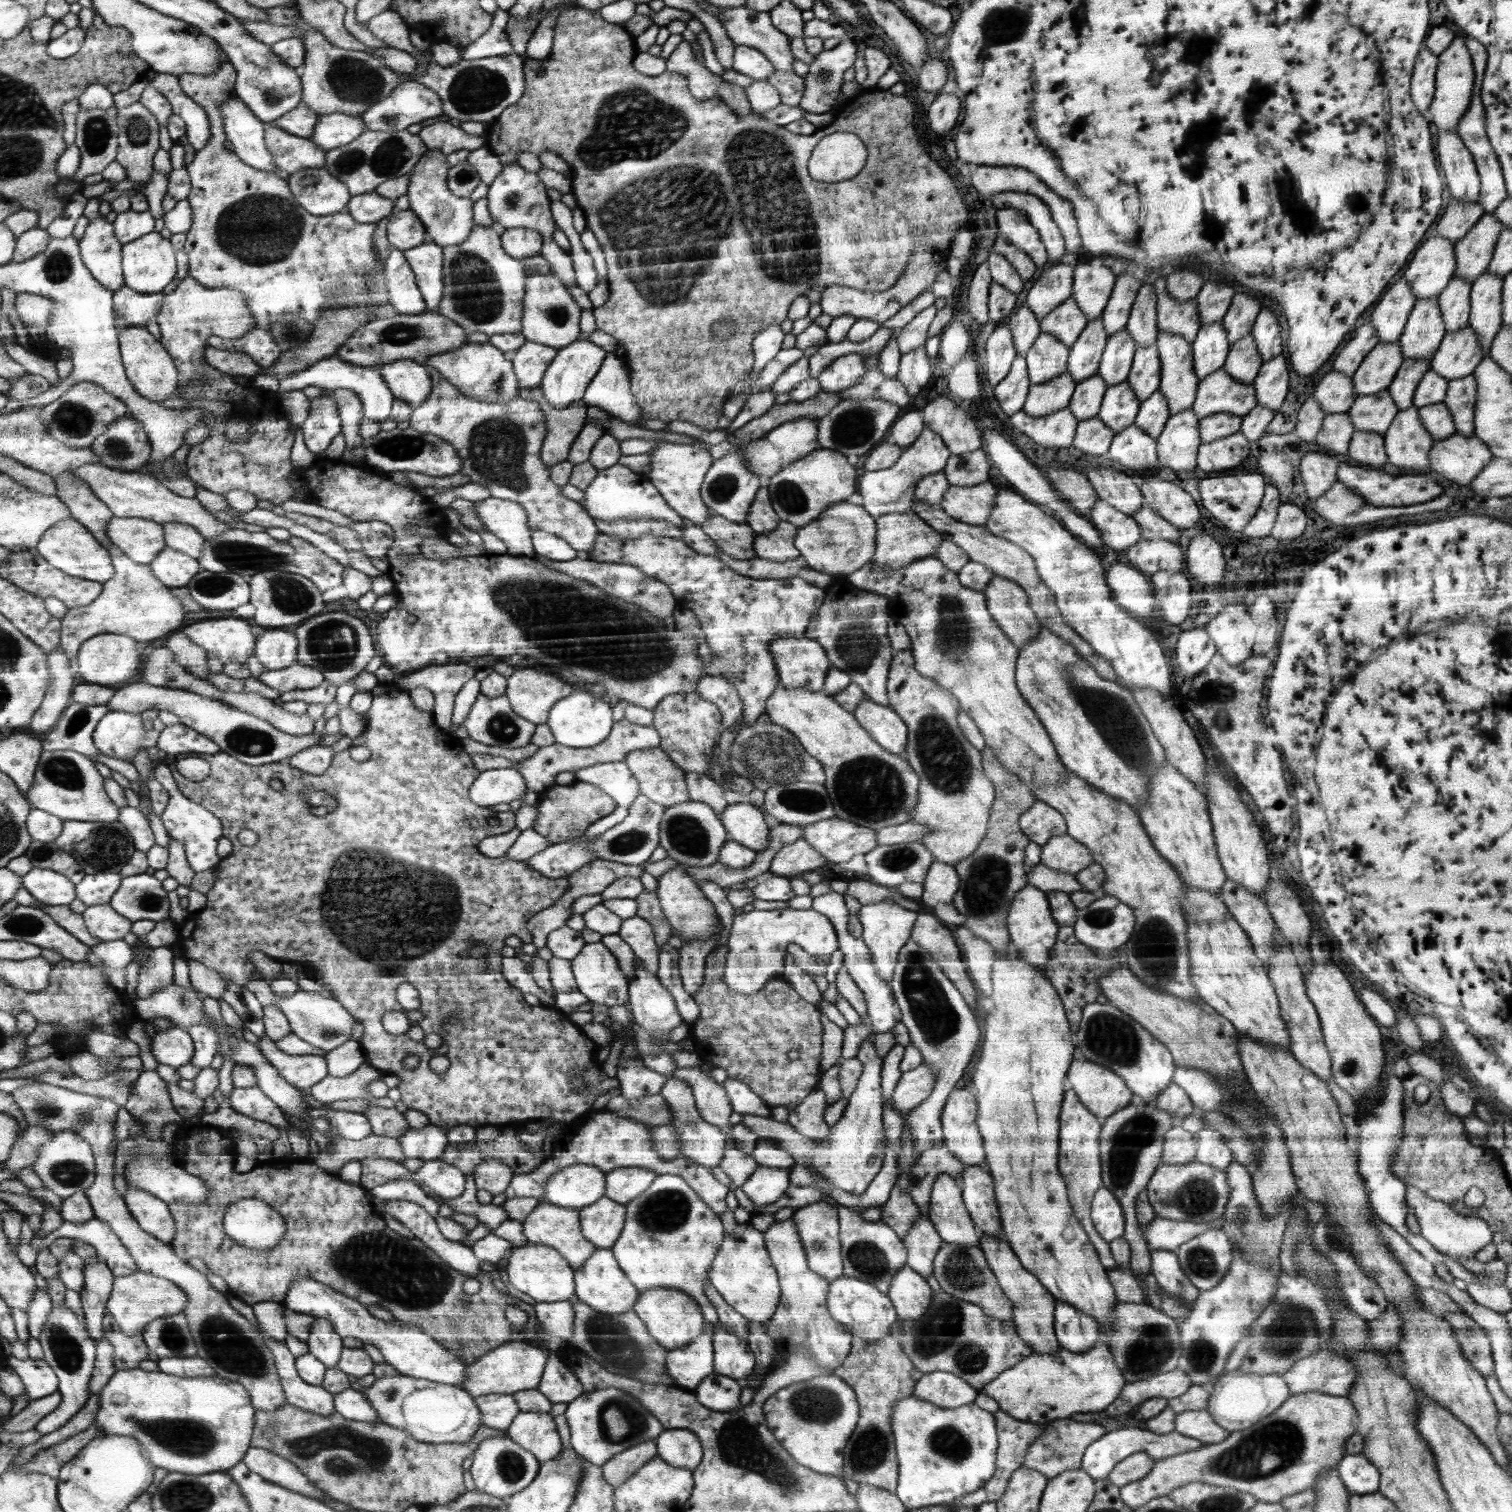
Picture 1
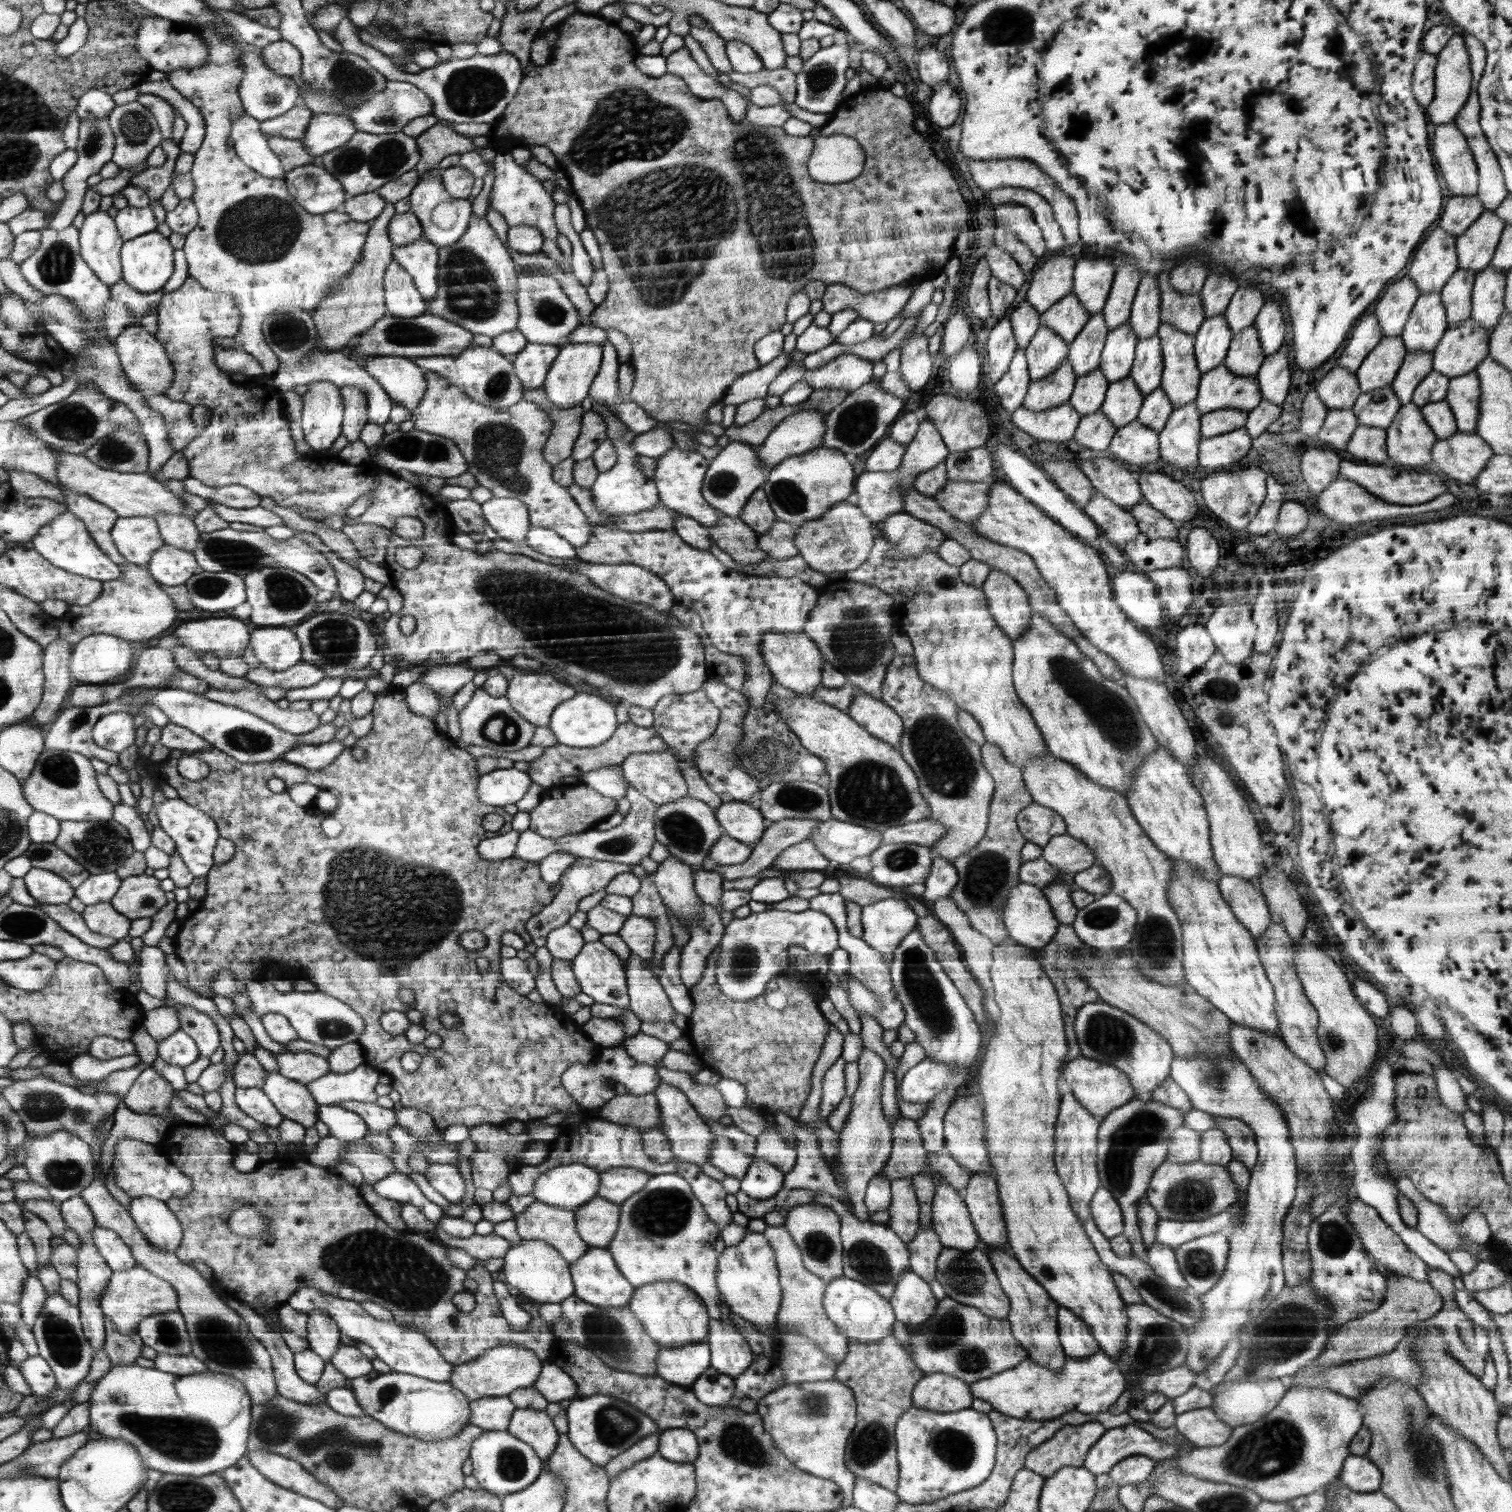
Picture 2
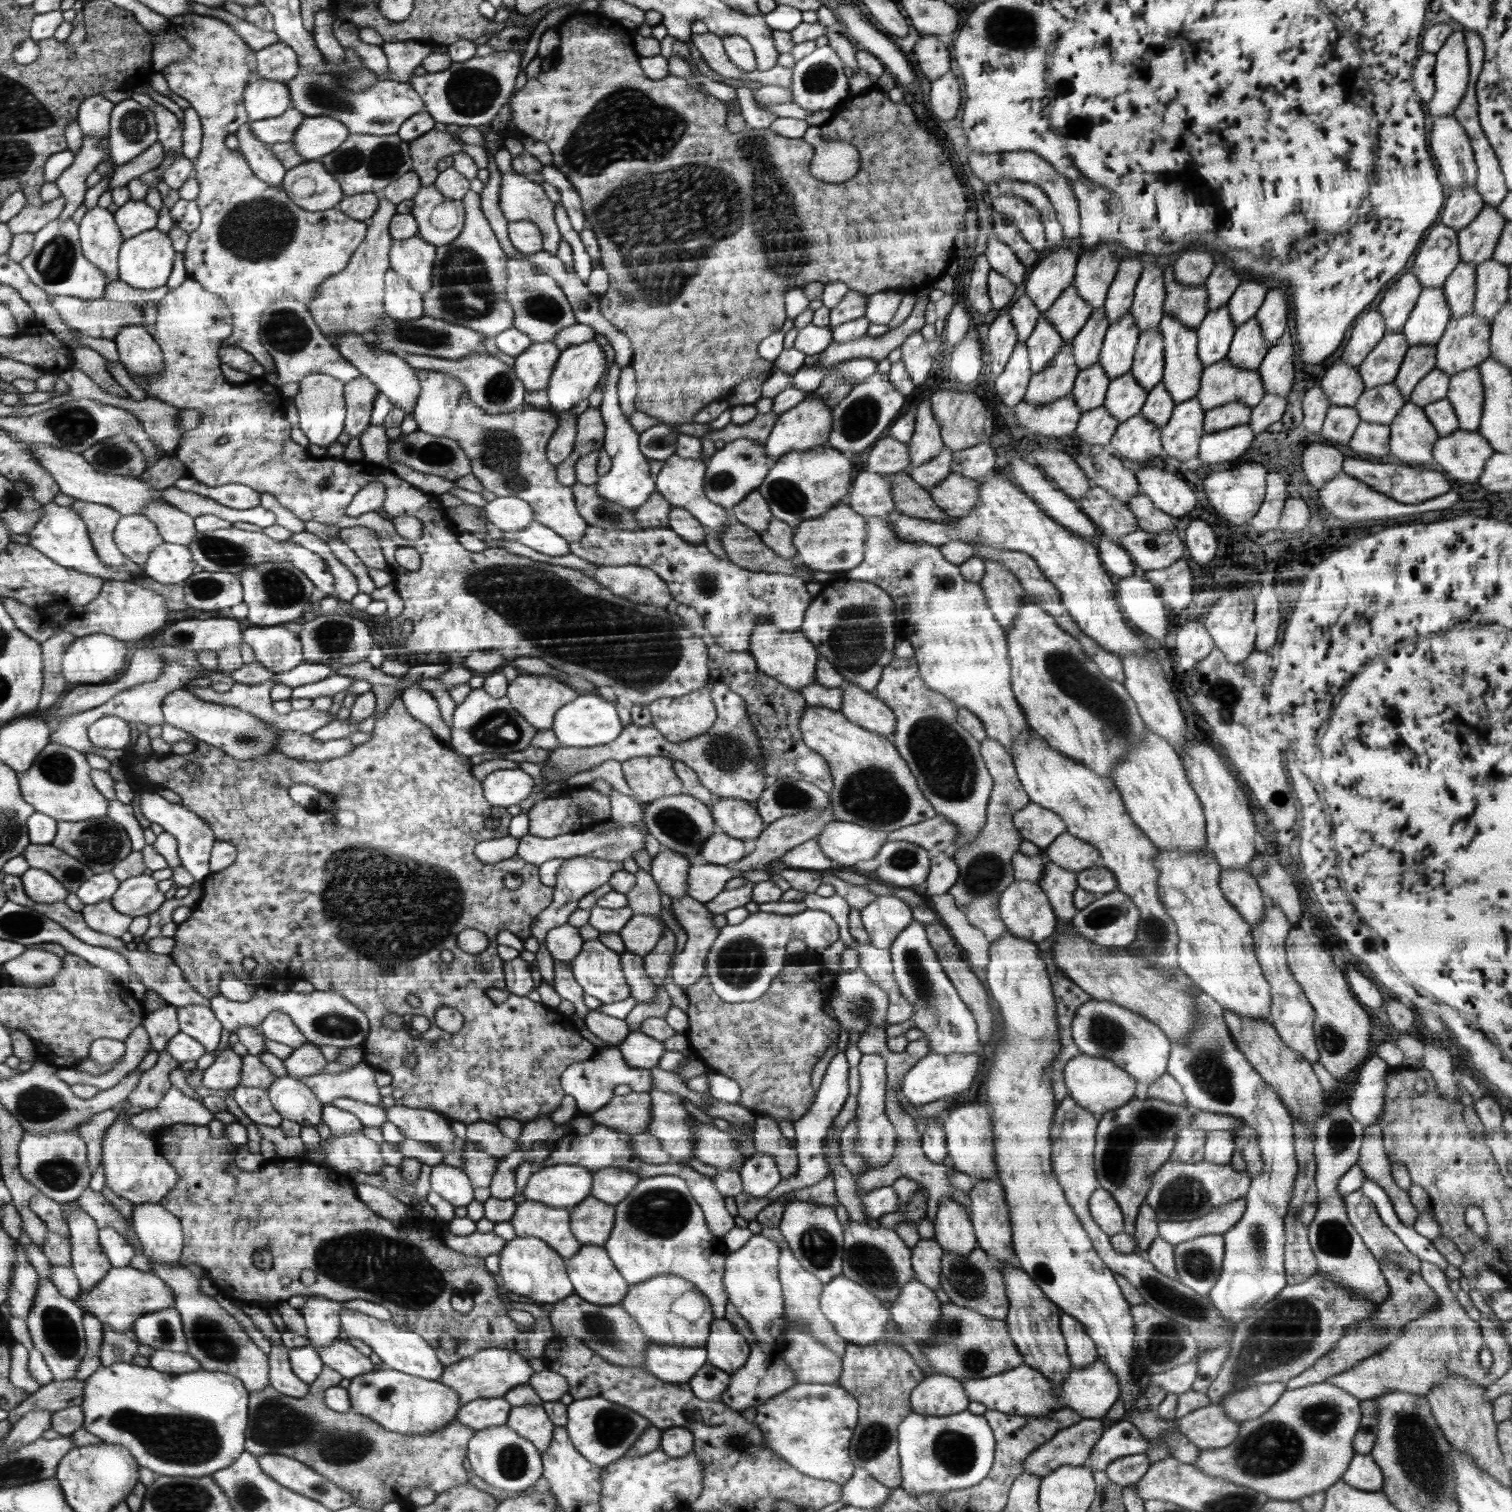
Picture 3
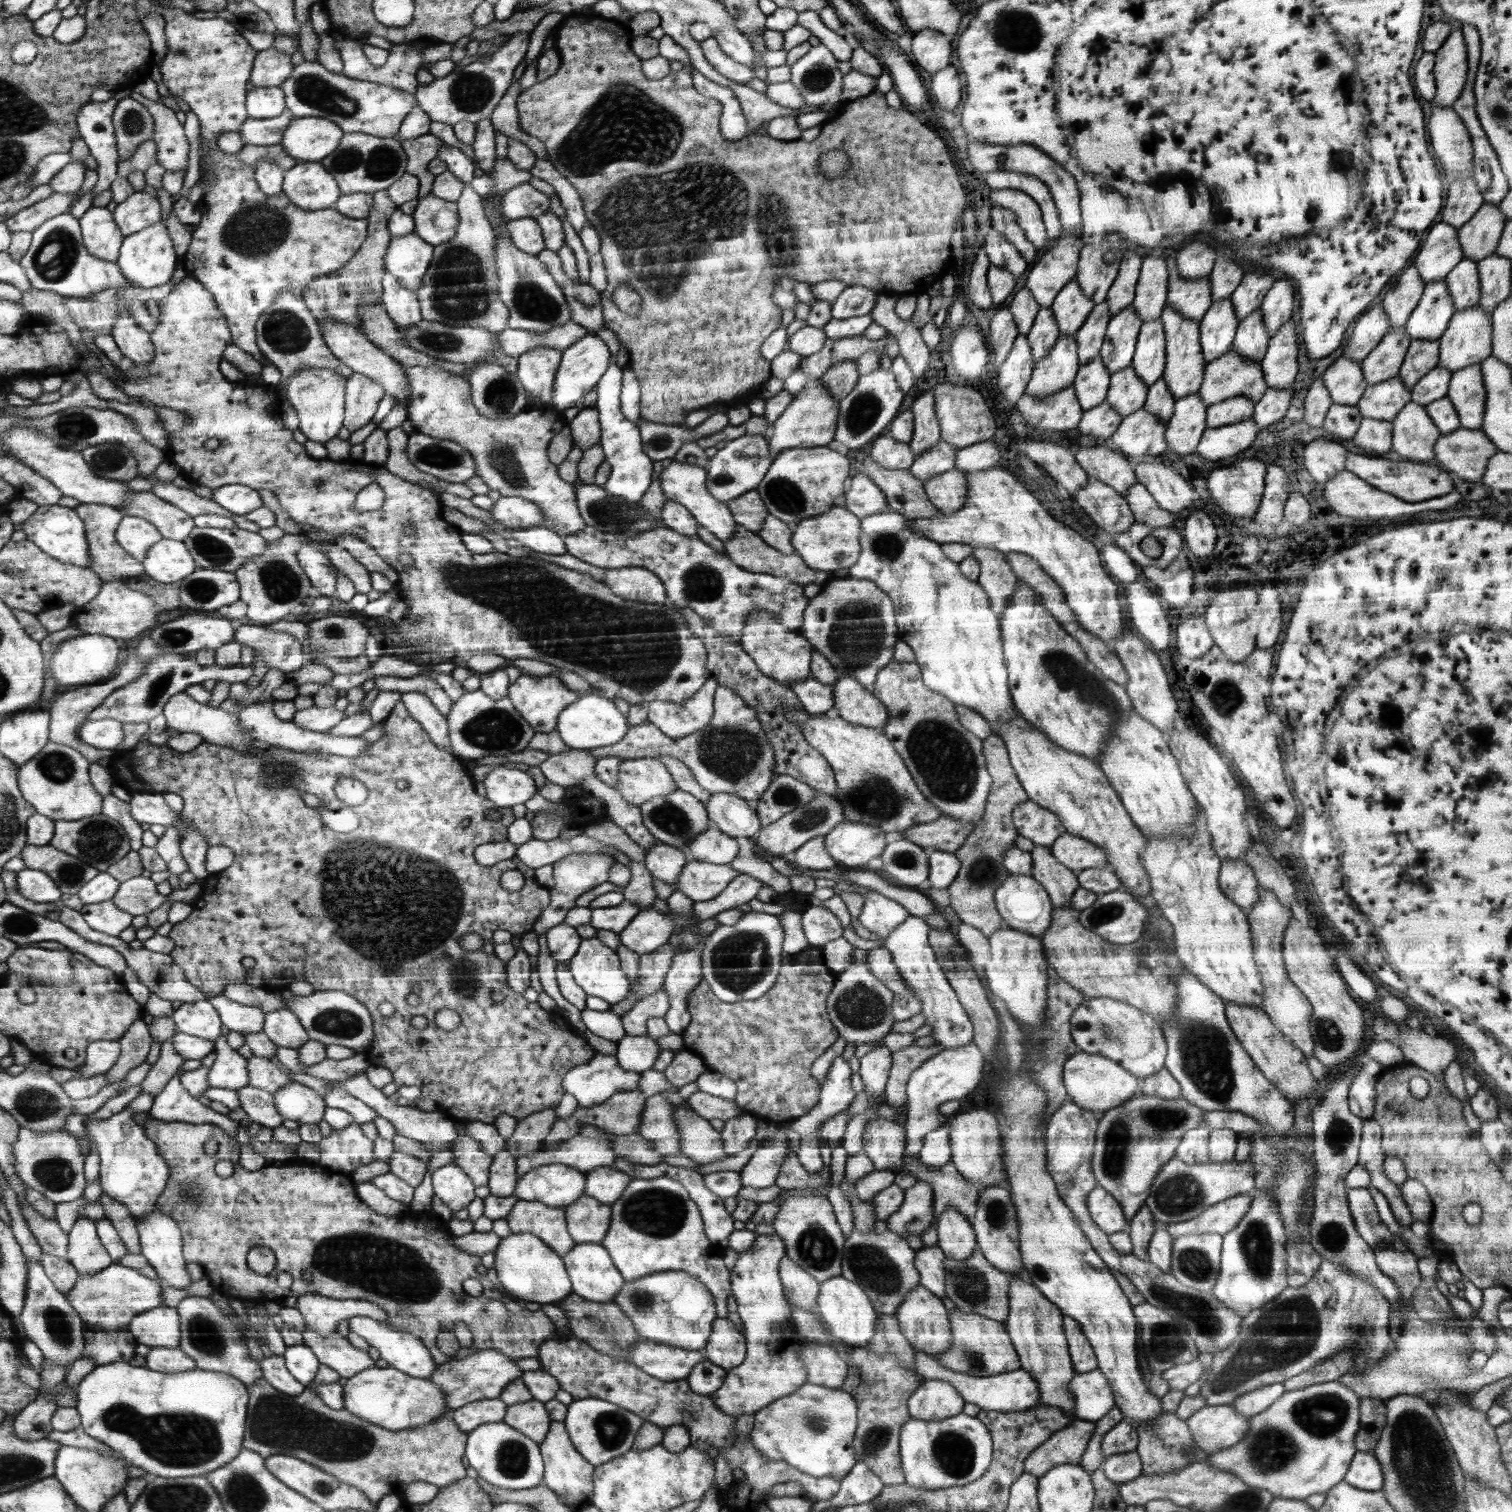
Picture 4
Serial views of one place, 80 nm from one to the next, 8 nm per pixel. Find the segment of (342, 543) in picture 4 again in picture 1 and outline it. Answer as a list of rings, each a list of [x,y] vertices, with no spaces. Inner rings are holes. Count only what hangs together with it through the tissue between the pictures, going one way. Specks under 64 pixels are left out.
[[[381,520],[355,521],[349,527],[359,533],[359,540],[362,540],[363,545],[361,551],[369,557],[381,558],[395,539],[394,529],[388,523]]]

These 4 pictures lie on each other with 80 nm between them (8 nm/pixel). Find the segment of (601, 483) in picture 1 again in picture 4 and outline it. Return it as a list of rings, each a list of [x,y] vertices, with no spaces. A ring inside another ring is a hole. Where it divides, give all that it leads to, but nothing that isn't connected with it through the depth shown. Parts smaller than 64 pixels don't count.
[[[613,361],[596,388],[598,402],[596,402],[595,408],[598,409],[601,425],[601,440],[598,444],[602,446],[603,452],[606,454],[606,461],[610,465],[610,474],[603,488],[606,494],[620,496],[626,502],[640,503],[644,492],[650,488],[652,482],[653,460],[644,450],[642,434],[639,433],[638,426],[623,416],[622,401],[620,400],[622,387],[623,369],[620,369]]]

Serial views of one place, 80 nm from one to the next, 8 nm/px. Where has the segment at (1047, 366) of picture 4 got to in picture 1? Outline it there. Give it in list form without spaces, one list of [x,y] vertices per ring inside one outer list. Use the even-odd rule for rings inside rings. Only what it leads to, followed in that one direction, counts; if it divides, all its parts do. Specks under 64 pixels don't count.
[[[1066,371],[1048,383],[1031,386],[1023,410],[1035,417],[1051,415],[1069,406],[1075,388],[1072,376]]]

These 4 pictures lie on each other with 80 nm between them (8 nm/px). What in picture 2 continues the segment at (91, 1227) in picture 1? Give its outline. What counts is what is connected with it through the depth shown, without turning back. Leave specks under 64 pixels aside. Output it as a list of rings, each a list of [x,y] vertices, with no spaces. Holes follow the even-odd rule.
[[[96,1225],[93,1228],[93,1241],[113,1272],[125,1271],[138,1266],[130,1247],[126,1246],[114,1230]]]

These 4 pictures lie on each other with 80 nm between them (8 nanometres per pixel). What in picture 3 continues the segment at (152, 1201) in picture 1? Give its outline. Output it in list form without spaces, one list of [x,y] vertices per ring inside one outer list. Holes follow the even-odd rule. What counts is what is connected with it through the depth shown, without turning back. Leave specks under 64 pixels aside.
[[[143,1202],[134,1205],[131,1220],[142,1243],[143,1254],[151,1262],[182,1265],[183,1227],[179,1217],[159,1202]]]

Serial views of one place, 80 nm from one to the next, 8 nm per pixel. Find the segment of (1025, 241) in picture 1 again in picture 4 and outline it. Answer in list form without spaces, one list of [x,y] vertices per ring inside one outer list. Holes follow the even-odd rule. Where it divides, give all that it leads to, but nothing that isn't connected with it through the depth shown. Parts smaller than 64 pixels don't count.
[[[991,189],[994,205],[1011,210],[1017,216],[1017,223],[1026,238],[1038,247],[1047,241],[1047,232],[1039,204],[1028,194],[1016,189]]]

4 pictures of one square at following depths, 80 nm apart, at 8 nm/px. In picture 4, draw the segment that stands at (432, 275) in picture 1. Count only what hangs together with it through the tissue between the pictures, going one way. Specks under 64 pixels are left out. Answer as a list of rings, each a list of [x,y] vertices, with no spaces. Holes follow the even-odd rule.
[[[414,232],[392,237],[383,258],[385,272],[399,277],[404,288],[419,289],[434,258],[435,247]]]

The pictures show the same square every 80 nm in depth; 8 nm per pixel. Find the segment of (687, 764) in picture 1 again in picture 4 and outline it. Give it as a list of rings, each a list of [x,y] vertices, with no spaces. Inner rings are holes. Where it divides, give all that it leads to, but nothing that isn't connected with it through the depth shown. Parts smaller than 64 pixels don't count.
[[[712,677],[682,704],[668,700],[652,700],[648,703],[647,720],[658,726],[666,736],[682,738],[699,731],[712,719],[717,687],[716,679]]]

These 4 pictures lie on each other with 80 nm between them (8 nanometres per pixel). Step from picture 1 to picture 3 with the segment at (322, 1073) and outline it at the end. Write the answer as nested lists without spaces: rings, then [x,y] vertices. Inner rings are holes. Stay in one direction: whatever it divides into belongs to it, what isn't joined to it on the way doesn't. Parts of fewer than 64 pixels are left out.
[[[306,1042],[302,1046],[293,1049],[293,1053],[283,1062],[288,1075],[300,1078],[322,1072],[328,1061],[324,1059],[317,1045]]]

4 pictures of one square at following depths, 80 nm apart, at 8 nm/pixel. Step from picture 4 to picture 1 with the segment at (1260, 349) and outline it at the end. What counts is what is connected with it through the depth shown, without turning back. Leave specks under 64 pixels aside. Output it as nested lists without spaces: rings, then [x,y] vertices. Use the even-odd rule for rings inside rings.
[[[1248,333],[1239,341],[1231,344],[1225,362],[1223,369],[1231,376],[1232,380],[1246,384],[1252,383],[1263,364],[1254,337]]]

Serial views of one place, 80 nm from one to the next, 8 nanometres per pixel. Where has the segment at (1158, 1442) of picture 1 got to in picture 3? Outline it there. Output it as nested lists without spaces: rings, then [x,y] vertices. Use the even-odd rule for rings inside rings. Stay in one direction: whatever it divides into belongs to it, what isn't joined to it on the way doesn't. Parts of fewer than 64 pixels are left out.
[[[1126,1418],[1108,1426],[1090,1452],[1088,1462],[1093,1471],[1104,1471],[1114,1460],[1144,1454],[1150,1445],[1139,1430]]]

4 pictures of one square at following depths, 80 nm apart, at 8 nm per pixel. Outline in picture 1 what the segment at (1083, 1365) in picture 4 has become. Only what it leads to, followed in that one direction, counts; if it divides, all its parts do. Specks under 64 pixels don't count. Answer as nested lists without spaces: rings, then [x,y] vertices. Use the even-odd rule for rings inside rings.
[[[1057,1299],[1054,1330],[1059,1347],[1072,1353],[1084,1353],[1092,1349],[1100,1338],[1100,1325],[1096,1323],[1096,1318]]]

